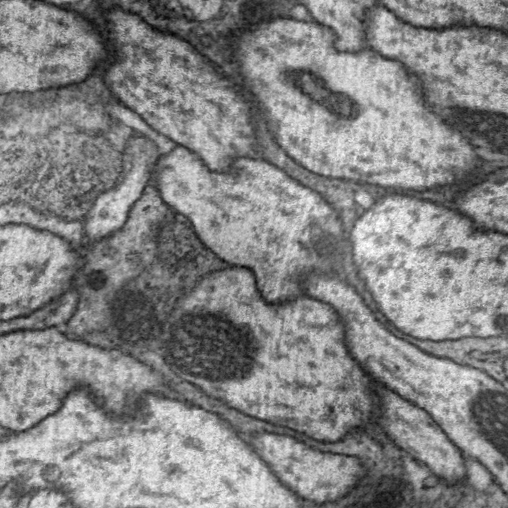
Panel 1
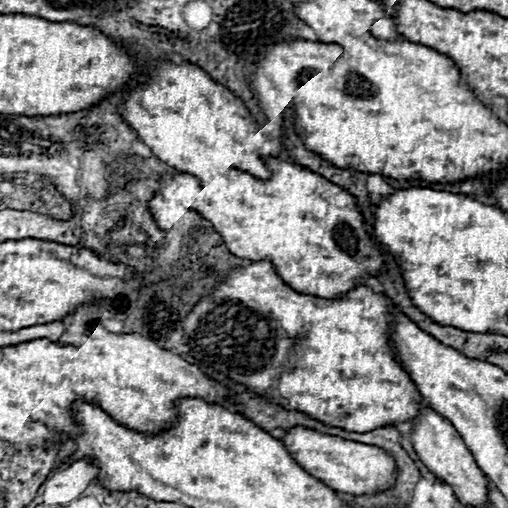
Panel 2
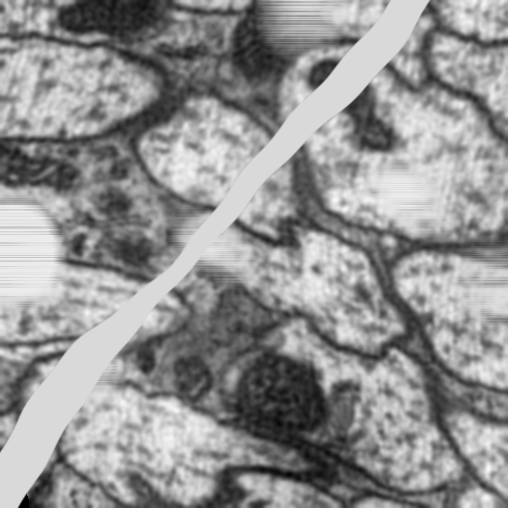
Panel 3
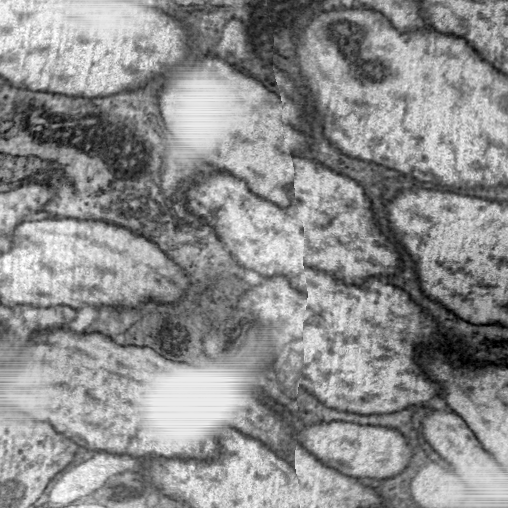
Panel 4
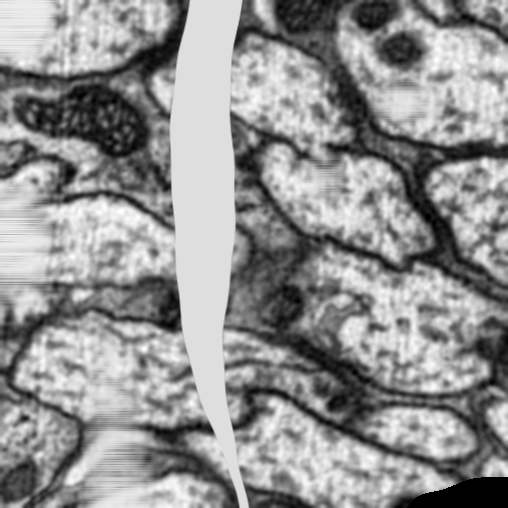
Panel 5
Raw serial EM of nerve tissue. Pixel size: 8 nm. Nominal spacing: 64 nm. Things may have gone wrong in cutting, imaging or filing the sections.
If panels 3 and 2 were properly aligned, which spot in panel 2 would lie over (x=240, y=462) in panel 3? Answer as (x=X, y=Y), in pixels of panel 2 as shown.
(x=200, y=398)

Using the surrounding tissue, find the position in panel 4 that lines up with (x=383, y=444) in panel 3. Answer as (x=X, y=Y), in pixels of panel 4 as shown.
(x=334, y=365)

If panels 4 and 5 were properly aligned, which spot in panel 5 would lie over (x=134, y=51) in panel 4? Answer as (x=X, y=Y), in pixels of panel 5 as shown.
(x=108, y=30)

